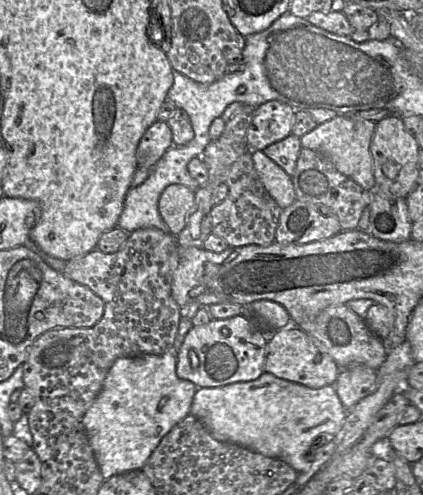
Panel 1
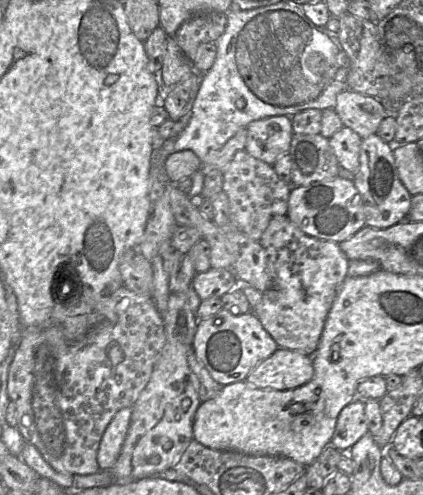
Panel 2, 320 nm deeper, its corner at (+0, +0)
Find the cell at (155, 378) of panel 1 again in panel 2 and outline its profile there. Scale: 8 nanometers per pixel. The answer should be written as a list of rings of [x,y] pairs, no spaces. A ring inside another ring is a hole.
[[[132,407],[119,410],[106,427],[97,452],[100,470],[111,470],[117,462],[130,426],[131,414]]]

